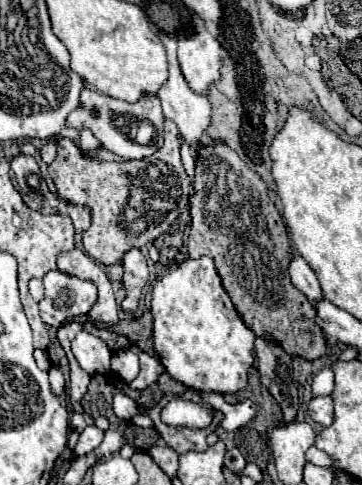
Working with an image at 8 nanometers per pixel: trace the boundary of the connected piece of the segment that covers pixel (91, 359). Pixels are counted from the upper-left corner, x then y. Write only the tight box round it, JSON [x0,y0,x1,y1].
[72,330,112,375]

